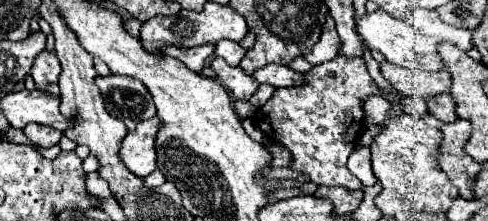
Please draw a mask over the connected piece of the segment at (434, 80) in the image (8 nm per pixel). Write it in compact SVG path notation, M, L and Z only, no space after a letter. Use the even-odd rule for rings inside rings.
M388 61L380 63L380 71L382 71L384 79L388 79L394 85L394 89L404 95L428 99L430 95L448 93L448 87L450 87L448 71L436 71L436 73L420 71L420 69L410 71L410 69L396 67Z

